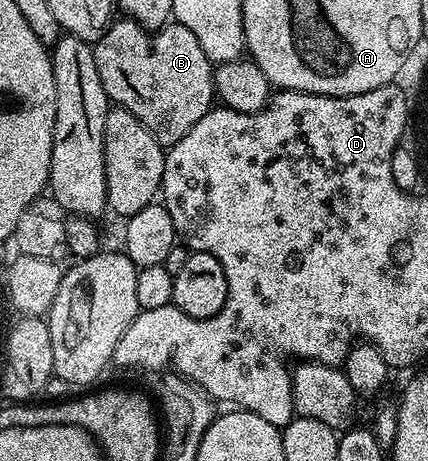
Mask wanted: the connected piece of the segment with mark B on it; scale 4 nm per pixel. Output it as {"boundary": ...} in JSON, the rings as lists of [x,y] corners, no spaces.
{"boundary":[[[120,17],[108,24],[107,31],[95,43],[92,51],[94,61],[97,62],[98,76],[109,100],[115,106],[125,107],[127,111],[134,113],[134,117],[138,117],[138,121],[146,125],[149,133],[165,149],[182,141],[182,137],[186,137],[186,133],[190,133],[190,129],[194,129],[194,125],[198,125],[198,121],[202,121],[204,114],[214,106],[214,65],[206,57],[202,45],[198,45],[194,33],[186,29],[186,25],[169,21],[159,31],[149,33],[132,19]]]}

